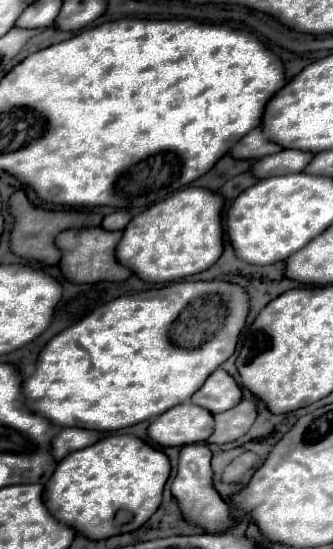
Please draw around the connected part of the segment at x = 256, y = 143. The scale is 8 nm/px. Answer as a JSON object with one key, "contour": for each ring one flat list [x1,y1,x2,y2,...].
{"contour":[[254,128,252,132,248,132,248,136,244,136,244,140,236,142,236,148,232,148,230,156,236,160,250,160,250,158,262,158,266,154,280,152,280,150,282,148,278,144,272,144,266,140,260,128]]}

